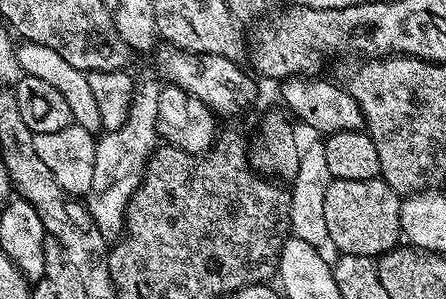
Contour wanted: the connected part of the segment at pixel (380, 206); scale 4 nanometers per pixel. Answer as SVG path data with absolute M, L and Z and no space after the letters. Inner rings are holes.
M377 176L373 179L341 179L336 181L334 179L329 183L329 191L325 191L325 227L327 228L327 240L333 246L336 245L336 250L339 253L348 253L349 255L361 255L362 257L369 257L378 259L382 253L388 253L390 249L396 248L401 241L401 230L399 227L399 203L401 197L393 191L393 187L389 187L389 183L385 183L382 177Z

